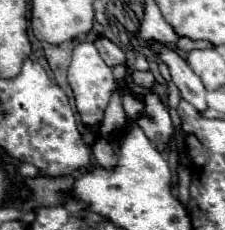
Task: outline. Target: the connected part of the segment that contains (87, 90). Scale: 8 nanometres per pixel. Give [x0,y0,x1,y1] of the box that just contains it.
[67,43,119,127]

